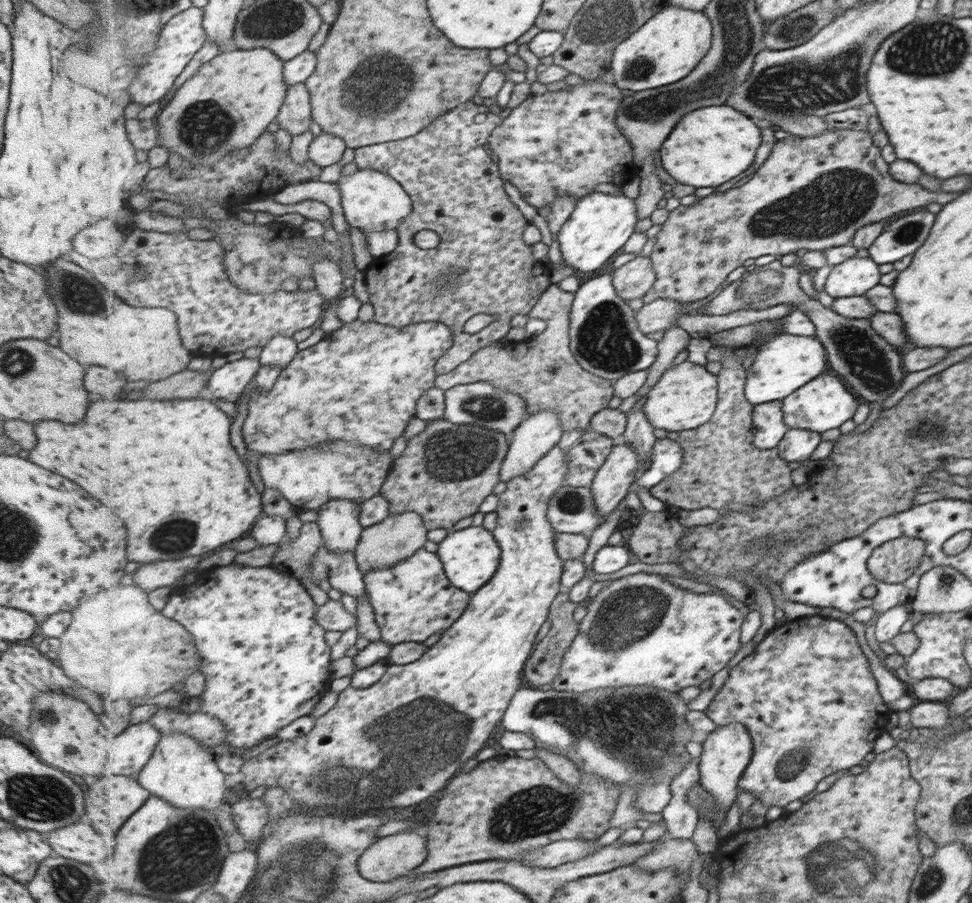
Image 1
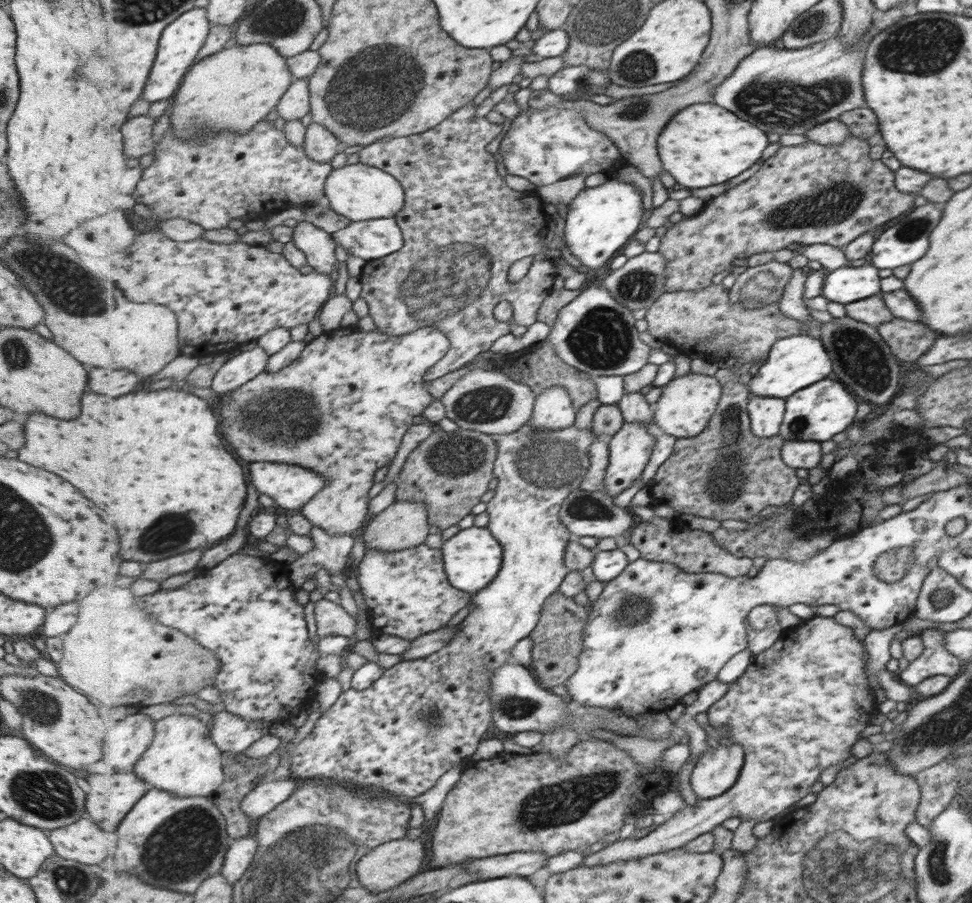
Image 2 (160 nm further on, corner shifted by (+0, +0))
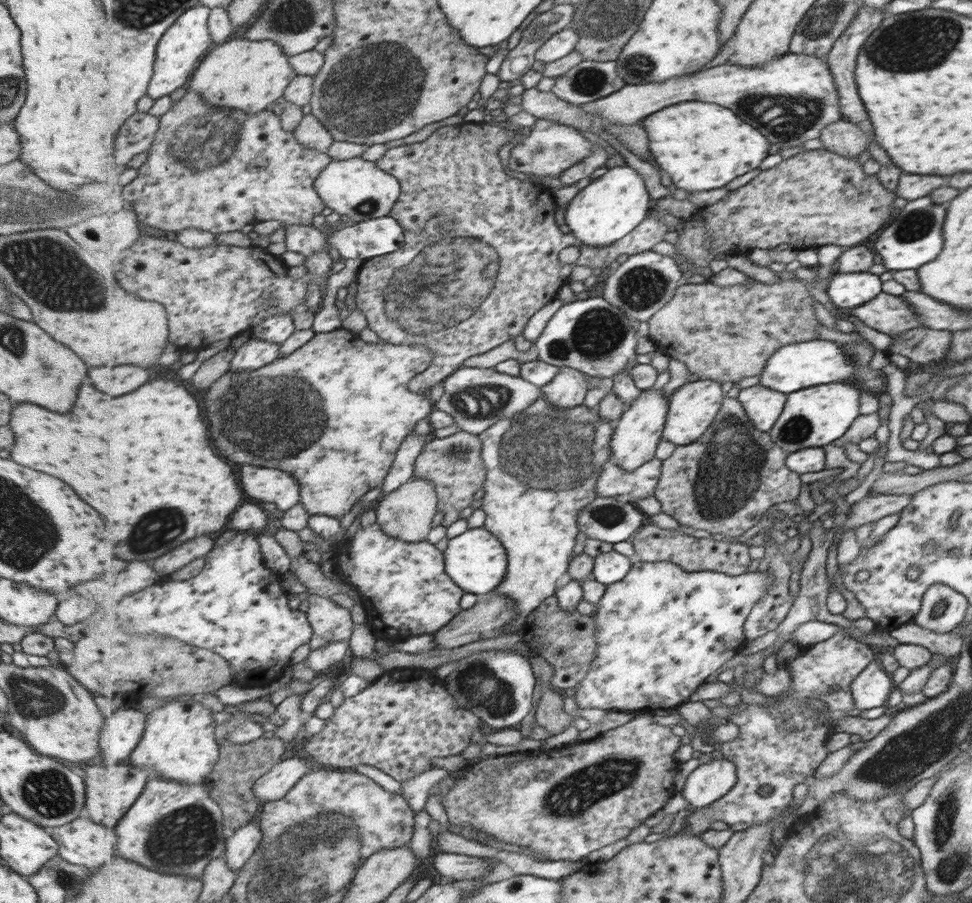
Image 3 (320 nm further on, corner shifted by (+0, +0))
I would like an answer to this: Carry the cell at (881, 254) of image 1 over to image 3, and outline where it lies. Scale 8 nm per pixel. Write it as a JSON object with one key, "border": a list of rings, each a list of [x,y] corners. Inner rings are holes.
{"border":[[[929,195],[907,201],[897,212],[894,220],[881,230],[873,242],[873,250],[881,256],[881,262],[886,270],[915,271],[921,267],[921,264],[933,260],[941,252],[941,244],[943,244],[943,238],[941,238],[943,218],[945,218],[945,203],[935,204]]]}

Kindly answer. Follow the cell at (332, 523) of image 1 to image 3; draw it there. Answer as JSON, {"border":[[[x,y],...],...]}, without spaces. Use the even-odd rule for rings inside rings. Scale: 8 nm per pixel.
{"border":[[[342,328],[333,332],[316,333],[305,346],[292,352],[289,356],[280,356],[275,362],[271,362],[271,364],[263,366],[263,368],[257,368],[257,370],[227,371],[219,380],[216,380],[206,390],[207,394],[205,394],[205,410],[207,410],[207,418],[209,418],[209,436],[215,442],[215,446],[219,448],[219,452],[225,458],[233,460],[233,462],[253,464],[253,466],[267,466],[267,468],[279,468],[297,478],[302,490],[301,503],[304,504],[303,506],[305,506],[305,510],[309,512],[310,516],[323,514],[323,516],[333,516],[333,518],[340,520],[345,514],[351,512],[353,506],[370,490],[383,486],[385,478],[392,471],[393,464],[397,458],[397,452],[403,446],[405,438],[415,430],[419,420],[428,418],[435,410],[434,401],[431,398],[425,398],[425,396],[413,392],[408,387],[412,378],[420,375],[421,372],[426,371],[430,367],[433,359],[434,352],[428,346],[412,344],[393,345],[383,341],[377,344],[367,343],[361,340],[358,334]]]}

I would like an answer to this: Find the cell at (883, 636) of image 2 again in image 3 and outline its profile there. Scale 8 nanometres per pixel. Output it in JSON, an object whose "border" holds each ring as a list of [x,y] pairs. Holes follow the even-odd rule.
{"border":[[[879,654],[852,680],[851,693],[857,710],[877,708],[887,701],[891,676],[880,667],[878,656]]]}

